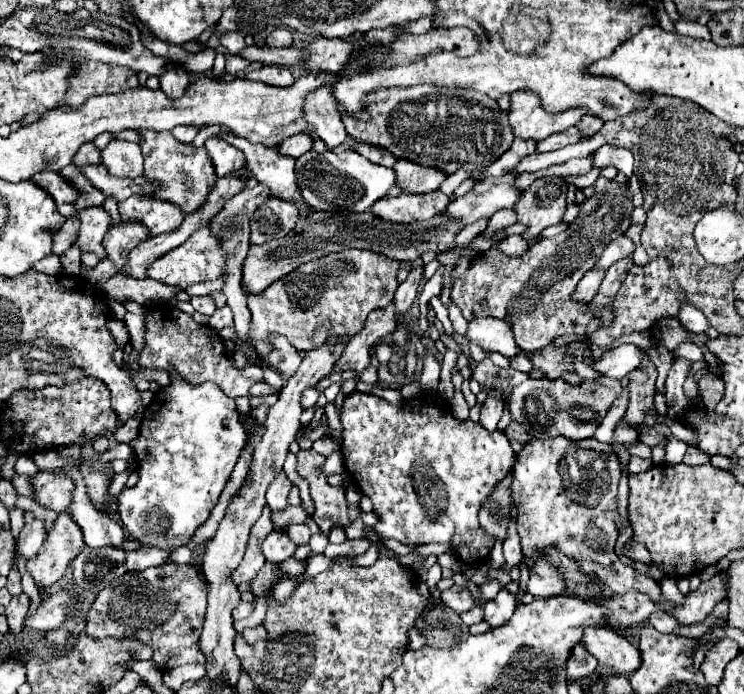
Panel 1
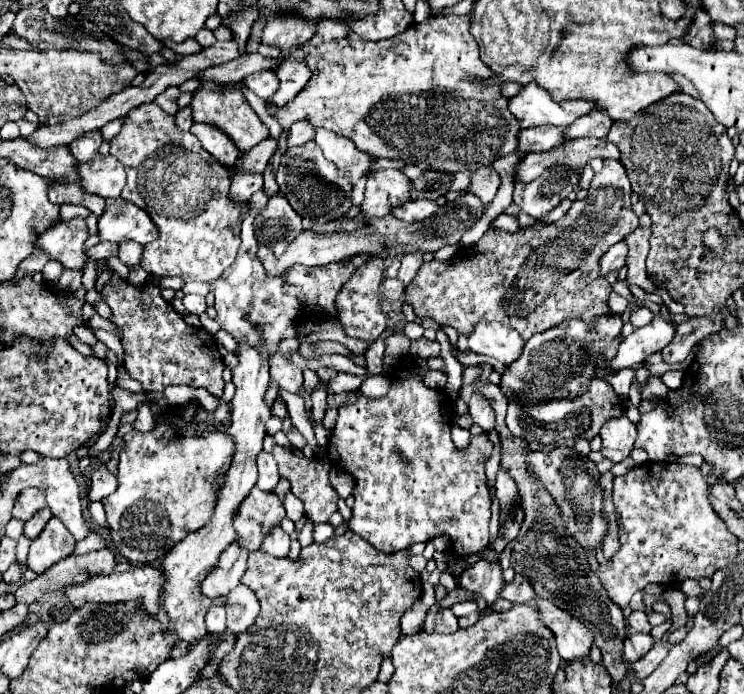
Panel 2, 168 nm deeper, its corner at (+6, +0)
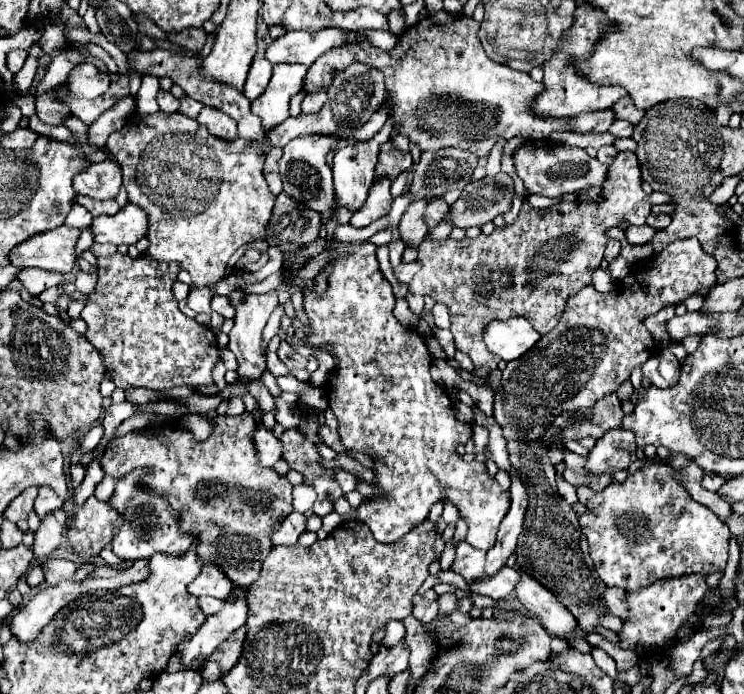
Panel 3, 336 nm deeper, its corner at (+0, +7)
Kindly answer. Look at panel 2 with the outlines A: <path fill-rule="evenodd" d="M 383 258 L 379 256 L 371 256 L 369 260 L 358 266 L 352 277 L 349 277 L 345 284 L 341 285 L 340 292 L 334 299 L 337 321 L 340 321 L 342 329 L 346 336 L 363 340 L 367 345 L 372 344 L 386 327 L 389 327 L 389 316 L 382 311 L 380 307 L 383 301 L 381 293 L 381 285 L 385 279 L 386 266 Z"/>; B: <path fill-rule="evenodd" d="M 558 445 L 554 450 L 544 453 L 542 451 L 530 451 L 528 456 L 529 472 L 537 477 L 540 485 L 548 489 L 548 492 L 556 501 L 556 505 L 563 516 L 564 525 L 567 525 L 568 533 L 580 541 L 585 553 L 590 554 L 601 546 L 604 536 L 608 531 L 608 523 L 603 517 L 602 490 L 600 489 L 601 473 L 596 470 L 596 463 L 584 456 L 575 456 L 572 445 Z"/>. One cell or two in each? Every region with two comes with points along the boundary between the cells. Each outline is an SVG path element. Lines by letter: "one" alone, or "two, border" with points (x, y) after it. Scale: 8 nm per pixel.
A: one
B: one

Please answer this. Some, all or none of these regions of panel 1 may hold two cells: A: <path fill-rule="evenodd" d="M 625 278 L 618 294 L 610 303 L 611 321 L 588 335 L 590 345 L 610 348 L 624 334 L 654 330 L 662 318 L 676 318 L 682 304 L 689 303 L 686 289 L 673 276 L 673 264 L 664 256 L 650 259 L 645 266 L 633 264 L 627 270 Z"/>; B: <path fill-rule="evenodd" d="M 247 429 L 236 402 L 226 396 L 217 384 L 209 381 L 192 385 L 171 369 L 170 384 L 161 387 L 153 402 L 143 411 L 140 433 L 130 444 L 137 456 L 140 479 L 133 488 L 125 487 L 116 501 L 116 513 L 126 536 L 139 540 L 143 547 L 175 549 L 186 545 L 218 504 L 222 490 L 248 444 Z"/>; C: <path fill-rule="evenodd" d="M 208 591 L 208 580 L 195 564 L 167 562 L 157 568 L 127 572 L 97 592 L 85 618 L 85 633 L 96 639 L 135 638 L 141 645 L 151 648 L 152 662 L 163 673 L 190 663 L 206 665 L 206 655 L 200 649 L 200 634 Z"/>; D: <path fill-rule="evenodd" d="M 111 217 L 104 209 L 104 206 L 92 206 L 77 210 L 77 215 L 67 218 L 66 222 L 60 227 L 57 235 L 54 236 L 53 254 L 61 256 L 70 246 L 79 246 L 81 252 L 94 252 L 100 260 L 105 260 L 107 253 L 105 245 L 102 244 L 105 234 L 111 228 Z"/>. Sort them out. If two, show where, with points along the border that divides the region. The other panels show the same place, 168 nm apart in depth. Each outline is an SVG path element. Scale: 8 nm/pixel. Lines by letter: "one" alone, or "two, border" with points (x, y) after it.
A: one
B: one
C: one
D: two, border (77, 215), (80, 225), (73, 241), (74, 244)

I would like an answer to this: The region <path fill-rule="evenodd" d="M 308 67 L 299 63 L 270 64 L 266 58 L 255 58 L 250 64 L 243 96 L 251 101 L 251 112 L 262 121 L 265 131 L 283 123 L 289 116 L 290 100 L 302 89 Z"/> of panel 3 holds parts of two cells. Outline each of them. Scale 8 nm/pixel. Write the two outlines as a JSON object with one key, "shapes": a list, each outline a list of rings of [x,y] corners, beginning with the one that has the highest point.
{"shapes":[[[[266,58],[252,60],[243,96],[246,96],[251,102],[257,97],[261,97],[266,90],[266,86],[270,83],[271,74],[273,74],[273,65]]],[[[299,63],[273,66],[266,90],[251,102],[251,112],[262,121],[265,131],[287,119],[290,100],[302,89],[308,69]]]]}

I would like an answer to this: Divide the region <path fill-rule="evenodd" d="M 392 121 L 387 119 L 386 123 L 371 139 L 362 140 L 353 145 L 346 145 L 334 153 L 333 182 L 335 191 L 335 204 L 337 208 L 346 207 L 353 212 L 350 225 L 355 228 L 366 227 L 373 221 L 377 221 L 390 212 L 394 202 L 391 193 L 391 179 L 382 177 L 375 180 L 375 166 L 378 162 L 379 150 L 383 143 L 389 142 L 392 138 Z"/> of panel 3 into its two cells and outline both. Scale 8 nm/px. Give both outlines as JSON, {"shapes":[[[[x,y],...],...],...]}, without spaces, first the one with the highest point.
{"shapes":[[[[387,119],[381,128],[382,130],[378,131],[371,139],[362,140],[353,145],[346,145],[346,147],[342,147],[334,153],[333,182],[337,208],[346,207],[351,212],[358,212],[361,205],[365,203],[370,186],[374,184],[375,166],[378,162],[379,150],[381,150],[383,143],[387,143],[392,139],[391,133],[393,128],[392,121]]],[[[385,176],[374,180],[365,203],[361,205],[358,212],[353,212],[354,215],[349,221],[352,227],[366,227],[390,212],[395,199],[390,191],[392,182],[391,179]]]]}

